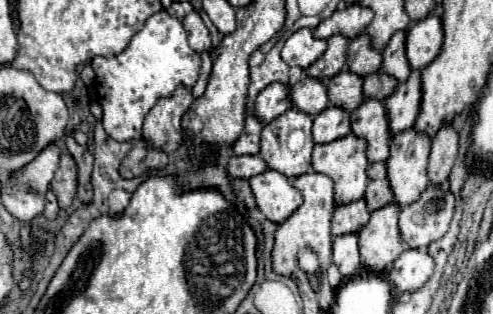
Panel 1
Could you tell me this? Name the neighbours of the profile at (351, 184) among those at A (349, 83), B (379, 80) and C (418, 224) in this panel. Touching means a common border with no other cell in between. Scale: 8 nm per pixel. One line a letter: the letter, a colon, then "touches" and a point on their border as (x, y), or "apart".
A: apart
B: apart
C: apart

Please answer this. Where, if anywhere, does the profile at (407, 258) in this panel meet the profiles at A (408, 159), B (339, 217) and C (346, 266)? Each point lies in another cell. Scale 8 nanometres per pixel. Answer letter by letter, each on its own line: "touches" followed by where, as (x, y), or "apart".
A: apart
B: apart
C: apart

